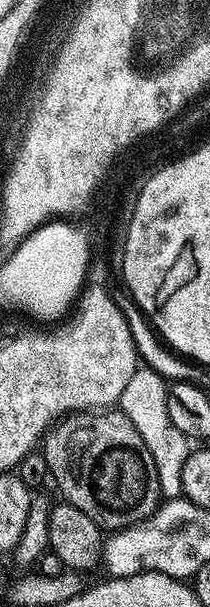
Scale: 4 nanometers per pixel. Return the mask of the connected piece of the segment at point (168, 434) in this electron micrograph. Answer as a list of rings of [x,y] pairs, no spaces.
[[[147,366],[137,367],[134,376],[130,378],[125,391],[122,392],[118,406],[121,413],[131,420],[139,434],[146,440],[146,448],[149,448],[155,468],[158,470],[161,495],[165,499],[170,499],[179,497],[183,493],[182,468],[192,451],[192,446],[185,434],[179,432],[170,420],[167,387],[167,381],[153,369]]]

